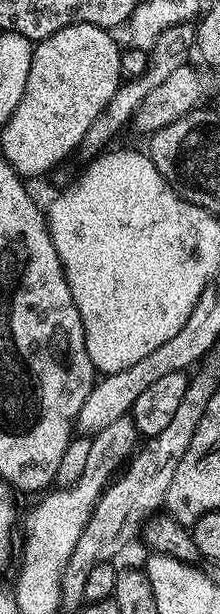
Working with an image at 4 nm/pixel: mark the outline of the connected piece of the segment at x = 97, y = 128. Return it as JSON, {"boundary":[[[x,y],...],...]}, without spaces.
{"boundary":[[[188,21],[179,22],[163,31],[154,40],[151,49],[148,51],[144,72],[136,80],[122,81],[121,87],[115,92],[115,96],[111,96],[107,108],[98,118],[91,120],[91,128],[87,128],[87,132],[83,132],[83,140],[77,146],[75,151],[76,157],[79,156],[85,158],[84,160],[92,160],[102,153],[112,143],[109,141],[124,126],[128,127],[132,123],[134,111],[147,98],[148,93],[152,92],[154,88],[159,88],[159,84],[163,84],[163,80],[167,80],[167,76],[171,76],[171,72],[175,72],[175,68],[184,66],[190,61],[189,54],[191,58],[191,51],[194,49],[194,46],[195,30]]]}

